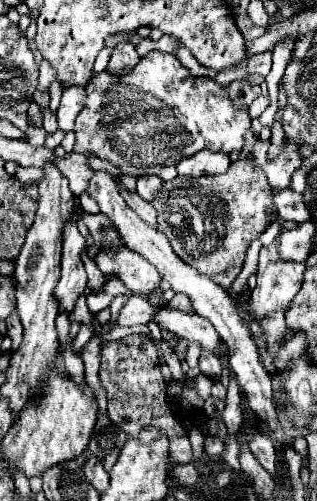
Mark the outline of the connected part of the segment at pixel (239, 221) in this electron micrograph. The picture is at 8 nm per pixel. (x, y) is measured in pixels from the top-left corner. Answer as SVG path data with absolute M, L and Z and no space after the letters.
M252 119L251 124L245 135L243 153L239 153L239 159L231 163L227 173L207 177L175 177L173 181L163 183L161 193L167 195L165 201L161 203L161 197L151 201L157 209L157 231L169 239L179 259L223 289L229 289L241 273L247 247L265 231L267 217L275 211L267 175L251 165L255 137L262 130L259 119Z

